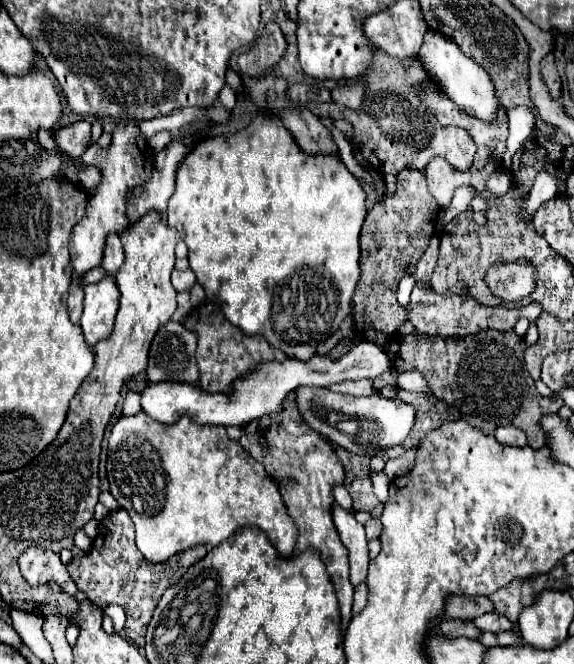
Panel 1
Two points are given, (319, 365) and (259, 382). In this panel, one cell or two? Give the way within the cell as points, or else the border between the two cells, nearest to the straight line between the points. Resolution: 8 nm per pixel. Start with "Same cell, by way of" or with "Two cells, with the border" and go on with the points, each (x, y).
Same cell, by way of (305, 370)

